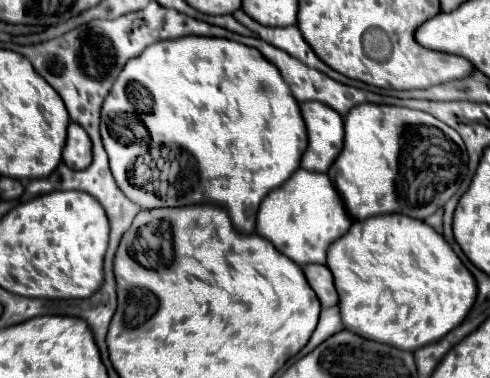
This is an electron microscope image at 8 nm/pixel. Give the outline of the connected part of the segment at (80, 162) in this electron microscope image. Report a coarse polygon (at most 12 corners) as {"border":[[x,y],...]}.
{"border":[[76,122],[68,126],[62,160],[84,170],[92,162],[92,142]]}

